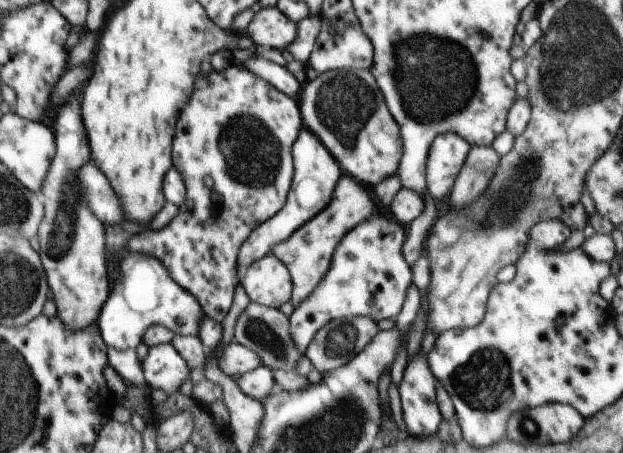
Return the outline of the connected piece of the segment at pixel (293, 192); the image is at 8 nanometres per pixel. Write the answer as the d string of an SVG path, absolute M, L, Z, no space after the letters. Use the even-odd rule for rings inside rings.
M306 126L301 128L301 132L297 136L297 140L293 144L292 154L294 173L291 188L287 193L287 200L283 208L267 222L255 228L251 232L251 236L239 248L239 254L237 254L237 275L239 277L253 262L269 255L275 244L285 242L295 230L299 230L303 224L307 224L311 218L315 218L321 210L325 210L333 198L333 192L335 192L339 178L343 176L344 172L333 155L326 146L323 146L316 134L313 134Z

